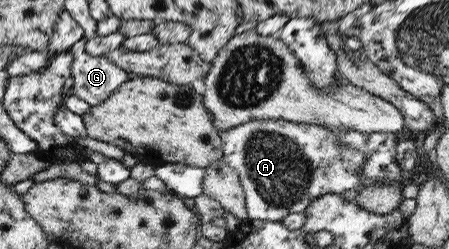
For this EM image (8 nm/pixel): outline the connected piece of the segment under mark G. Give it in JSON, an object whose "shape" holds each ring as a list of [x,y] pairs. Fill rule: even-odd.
{"shape":[[[82,37],[69,49],[73,55],[70,77],[73,84],[69,94],[89,104],[104,102],[119,85],[131,78],[127,71],[115,66],[105,56],[91,56],[84,50],[87,38]]]}

